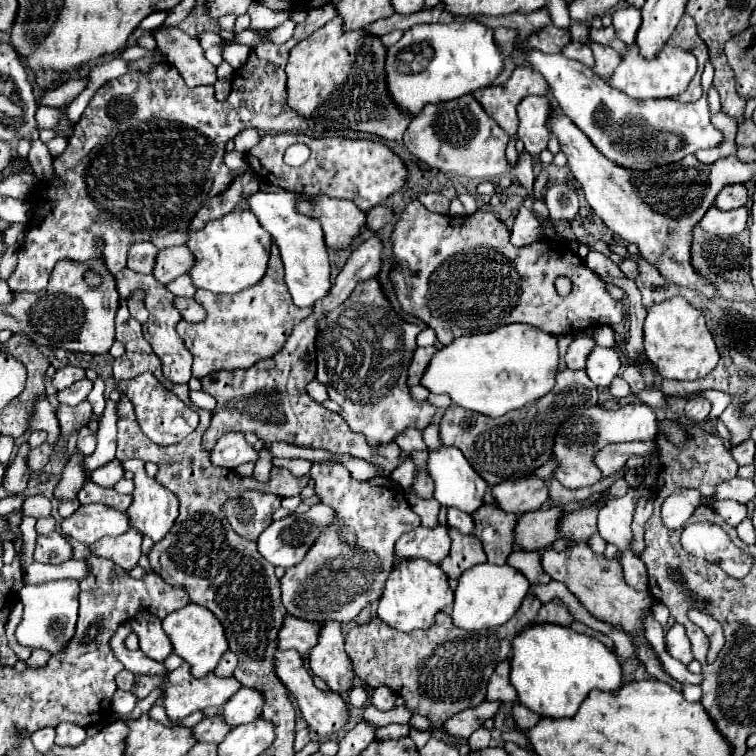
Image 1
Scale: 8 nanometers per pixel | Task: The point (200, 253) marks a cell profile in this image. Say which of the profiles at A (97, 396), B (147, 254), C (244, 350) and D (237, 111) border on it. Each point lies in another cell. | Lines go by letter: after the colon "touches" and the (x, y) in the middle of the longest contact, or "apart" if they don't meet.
A: apart
B: apart
C: touches (245, 289)
D: touches (188, 236)

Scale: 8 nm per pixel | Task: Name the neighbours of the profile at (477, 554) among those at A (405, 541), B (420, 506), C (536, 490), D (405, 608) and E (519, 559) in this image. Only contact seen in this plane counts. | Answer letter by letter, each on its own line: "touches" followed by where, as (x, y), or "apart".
A: touches (450, 540)
B: touches (438, 515)
C: apart
D: touches (443, 571)
E: apart

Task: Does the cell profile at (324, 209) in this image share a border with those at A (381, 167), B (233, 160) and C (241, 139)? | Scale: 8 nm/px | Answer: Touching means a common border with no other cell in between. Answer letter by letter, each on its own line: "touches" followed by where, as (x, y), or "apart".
A: touches (342, 199)
B: apart
C: apart

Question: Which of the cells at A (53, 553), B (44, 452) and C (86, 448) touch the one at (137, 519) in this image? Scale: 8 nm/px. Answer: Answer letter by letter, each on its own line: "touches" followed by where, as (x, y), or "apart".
A: apart
B: apart
C: apart

